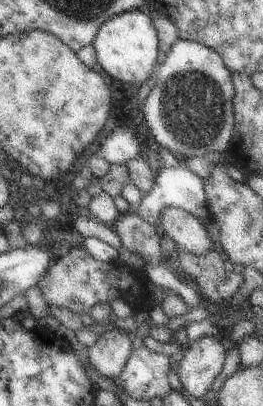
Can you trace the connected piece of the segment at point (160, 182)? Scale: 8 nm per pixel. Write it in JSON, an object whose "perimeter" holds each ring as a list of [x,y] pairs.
{"perimeter":[[[178,163],[174,167],[164,166],[155,177],[154,187],[143,195],[138,208],[138,215],[150,225],[159,226],[161,211],[168,206],[176,206],[188,210],[201,221],[206,220],[208,211],[207,199],[204,189],[204,180],[200,178],[186,163]]]}

